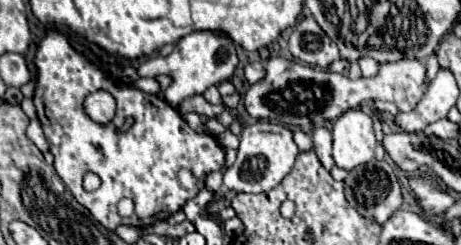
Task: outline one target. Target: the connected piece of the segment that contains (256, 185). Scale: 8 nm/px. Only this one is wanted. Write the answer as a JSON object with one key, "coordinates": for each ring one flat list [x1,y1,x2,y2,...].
{"coordinates":[[256,121,246,125,240,135,238,157,232,167,224,173,224,187,236,193,264,193,276,187,294,167,298,147,292,139,292,131,284,125,274,125,270,121]]}

